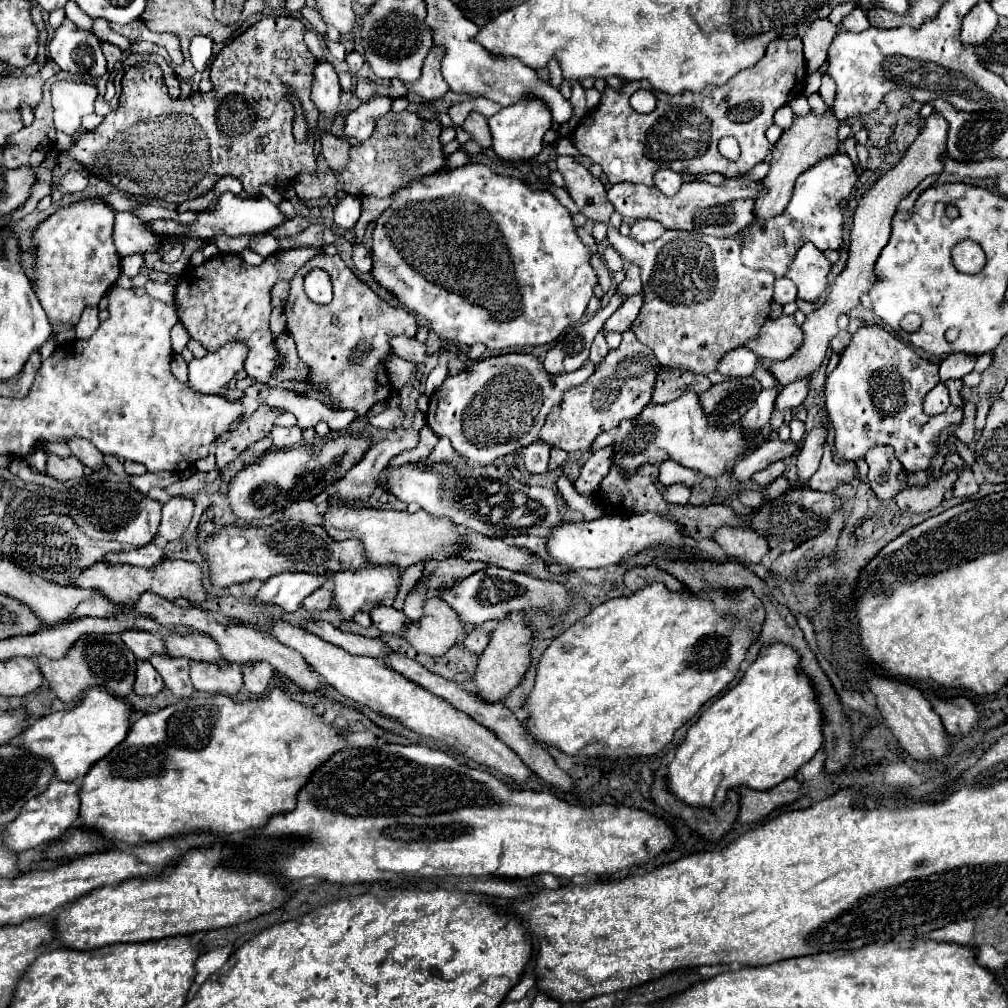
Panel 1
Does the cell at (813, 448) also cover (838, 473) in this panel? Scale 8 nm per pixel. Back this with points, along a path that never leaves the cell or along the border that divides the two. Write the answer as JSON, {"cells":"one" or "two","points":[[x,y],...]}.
{"cells":"two","points":[[810,488],[809,482],[813,474],[819,469],[826,441]]}

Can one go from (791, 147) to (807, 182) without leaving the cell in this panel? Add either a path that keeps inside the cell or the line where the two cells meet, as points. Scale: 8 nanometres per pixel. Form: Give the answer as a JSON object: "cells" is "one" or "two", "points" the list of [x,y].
{"cells":"two","points":[[752,225],[762,225],[764,221],[775,217],[777,214],[781,215],[791,201],[795,180],[821,160],[832,158],[839,153]]}

